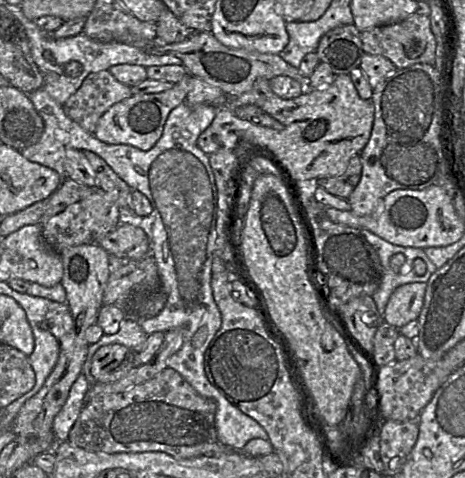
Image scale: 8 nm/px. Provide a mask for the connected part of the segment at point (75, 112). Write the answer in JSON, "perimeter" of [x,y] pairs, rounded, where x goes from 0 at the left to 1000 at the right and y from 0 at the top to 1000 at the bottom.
{"perimeter":[[[234,146],[194,153],[172,184],[148,203],[135,226],[146,245],[170,259],[181,272],[200,280],[215,245],[245,218],[282,203],[282,184],[256,172]]]}

